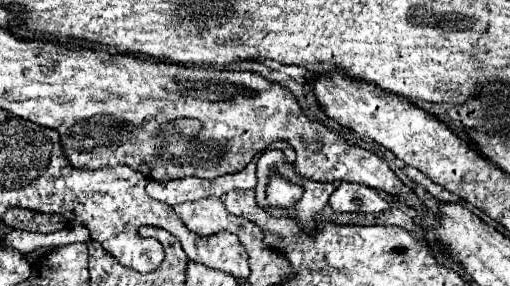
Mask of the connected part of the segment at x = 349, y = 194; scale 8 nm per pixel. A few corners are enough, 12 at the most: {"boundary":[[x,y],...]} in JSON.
{"boundary":[[343,182],[329,198],[335,212],[383,212],[377,190]]}

